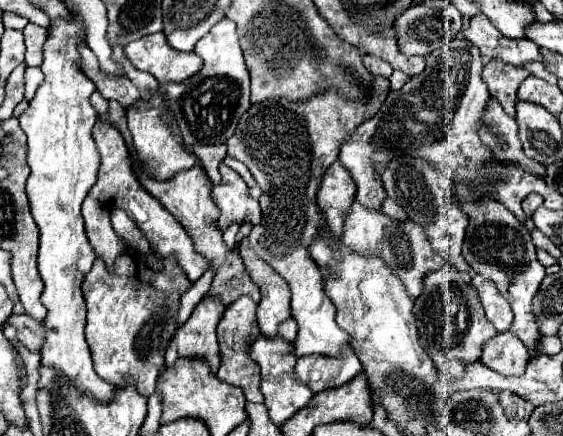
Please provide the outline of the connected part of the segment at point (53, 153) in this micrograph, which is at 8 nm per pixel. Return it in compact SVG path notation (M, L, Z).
M73 17L53 25L53 33L45 41L43 49L41 71L45 73L45 81L29 101L27 111L19 117L21 129L27 135L27 165L31 167L27 197L31 215L41 231L37 269L45 285L41 293L41 303L47 307L43 325L49 329L49 337L45 337L45 351L41 351L41 363L55 369L81 393L91 395L99 403L111 403L115 389L97 377L89 345L85 341L85 301L81 295L81 281L95 261L95 251L83 229L81 203L95 185L99 153L91 137L97 111L89 97L95 89L87 77L81 77L81 73L73 69L73 61L77 61L77 41L83 41L83 37L81 25L77 25Z

